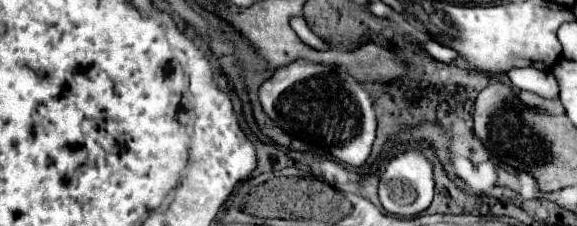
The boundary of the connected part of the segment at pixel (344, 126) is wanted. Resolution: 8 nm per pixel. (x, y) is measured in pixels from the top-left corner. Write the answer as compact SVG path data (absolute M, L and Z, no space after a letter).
M293 61L293 63L289 63L289 65L285 65L285 67L279 67L277 71L275 71L275 75L271 77L271 79L267 79L263 85L261 85L261 89L259 89L259 101L261 101L261 105L263 105L263 111L275 121L275 123L279 123L287 133L291 133L293 137L299 137L299 139L303 139L303 141L307 141L307 143L311 143L315 149L319 149L319 151L323 151L323 155L331 155L333 159L339 159L339 161L343 161L343 163L349 163L349 165L363 165L365 161L367 161L367 157L369 157L369 153L371 153L371 143L373 143L373 139L375 139L375 125L377 125L377 121L375 121L375 111L371 109L371 97L369 97L369 93L363 89L363 85L361 83L357 83L345 69L337 69L335 65L319 65L319 63L311 63L311 61Z

